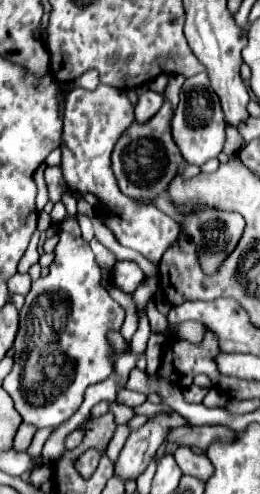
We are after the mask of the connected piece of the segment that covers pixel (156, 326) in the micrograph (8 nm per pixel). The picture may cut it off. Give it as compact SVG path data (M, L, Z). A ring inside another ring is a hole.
M154 303L148 307L148 319L150 319L152 333L164 333L164 331L168 331L168 319L156 309Z

